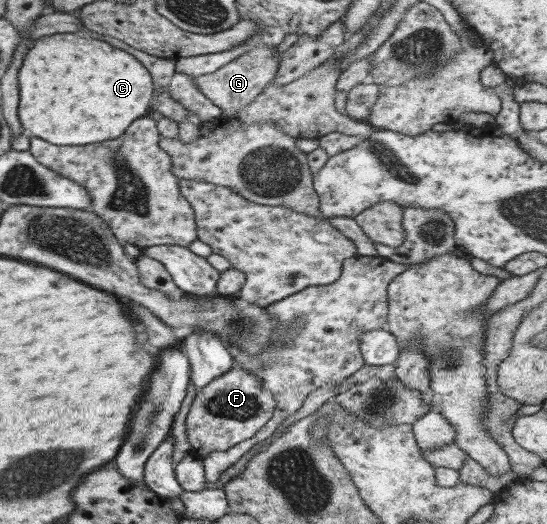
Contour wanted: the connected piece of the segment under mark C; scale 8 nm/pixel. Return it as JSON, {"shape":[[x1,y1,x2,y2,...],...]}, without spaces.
{"shape":[[62,33,40,37,24,55,18,71,18,117,20,125,34,137,57,146,86,145,116,139,124,129,147,114,150,107,152,80,148,70,129,52,102,43,102,40,82,39,78,33]]}

